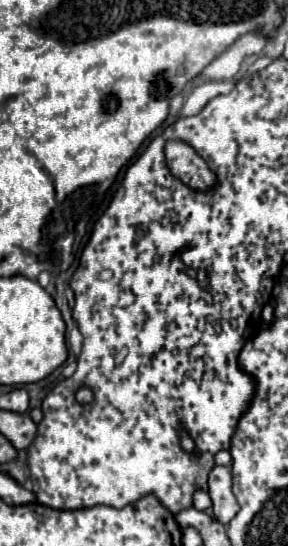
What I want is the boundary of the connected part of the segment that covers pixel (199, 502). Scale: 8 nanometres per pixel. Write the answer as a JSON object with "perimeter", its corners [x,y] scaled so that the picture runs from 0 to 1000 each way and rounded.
{"perimeter":[[[681,897],[670,908],[670,927],[688,934],[715,934],[733,929],[736,918],[722,901],[701,901],[701,897]]]}

